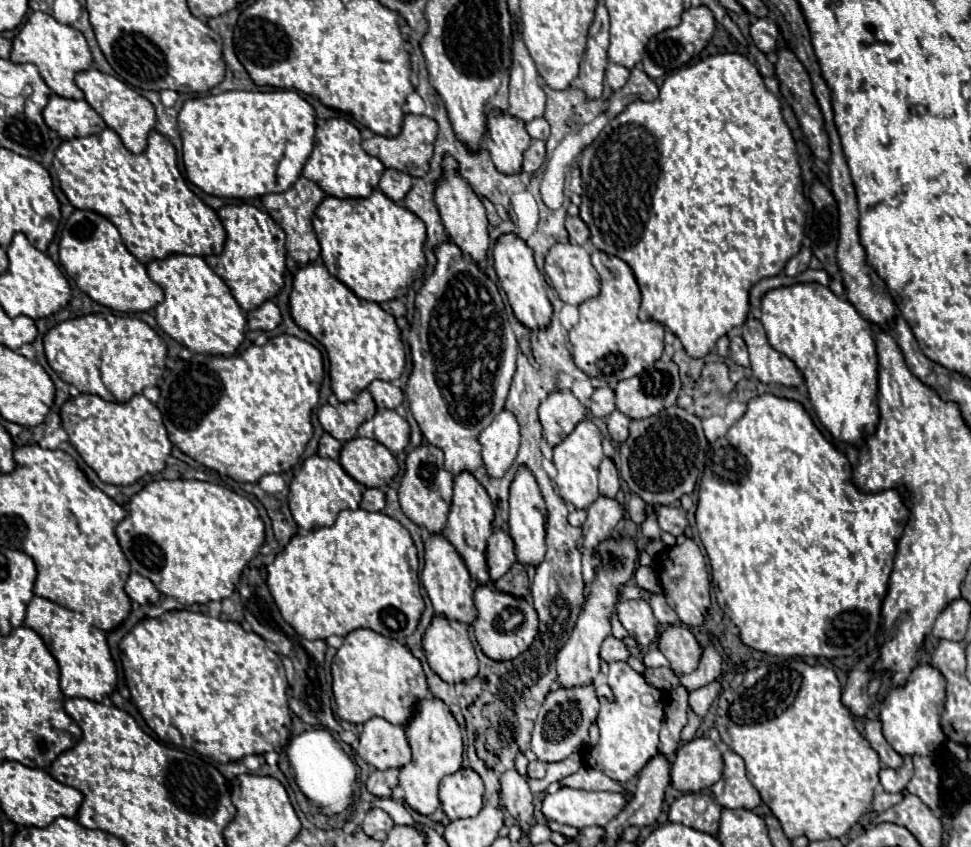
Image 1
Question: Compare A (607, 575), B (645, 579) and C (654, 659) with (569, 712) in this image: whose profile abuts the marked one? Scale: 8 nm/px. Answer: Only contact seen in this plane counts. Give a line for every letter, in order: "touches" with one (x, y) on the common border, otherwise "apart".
A: touches (577, 685)
B: apart
C: apart

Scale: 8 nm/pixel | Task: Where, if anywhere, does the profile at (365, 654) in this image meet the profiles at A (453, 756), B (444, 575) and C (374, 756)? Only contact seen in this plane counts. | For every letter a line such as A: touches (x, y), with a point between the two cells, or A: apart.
A: touches (415, 708)
B: apart
C: touches (384, 719)

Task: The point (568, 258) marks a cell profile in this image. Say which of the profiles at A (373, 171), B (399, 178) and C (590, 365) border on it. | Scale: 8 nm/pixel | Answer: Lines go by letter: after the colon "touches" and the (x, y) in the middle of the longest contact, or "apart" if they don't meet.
A: apart
B: apart
C: touches (600, 280)

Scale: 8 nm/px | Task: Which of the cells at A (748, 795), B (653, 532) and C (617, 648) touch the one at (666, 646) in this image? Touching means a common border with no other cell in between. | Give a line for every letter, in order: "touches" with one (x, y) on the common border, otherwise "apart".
A: apart
B: apart
C: apart

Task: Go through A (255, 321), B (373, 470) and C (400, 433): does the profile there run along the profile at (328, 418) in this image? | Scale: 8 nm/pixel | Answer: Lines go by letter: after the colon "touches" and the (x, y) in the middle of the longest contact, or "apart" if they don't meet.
A: apart
B: touches (351, 438)
C: touches (366, 421)

